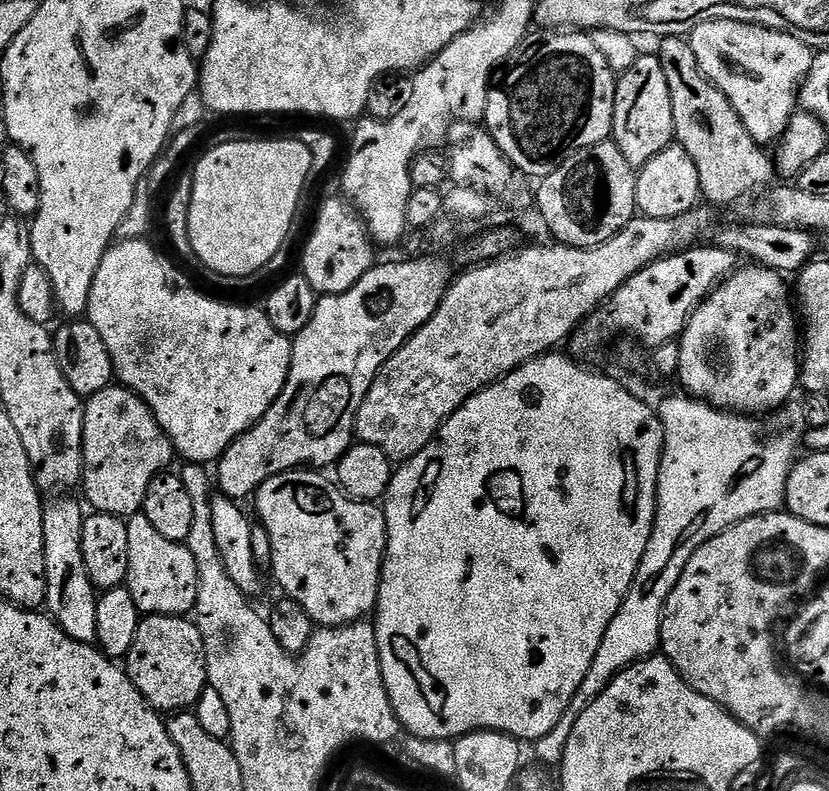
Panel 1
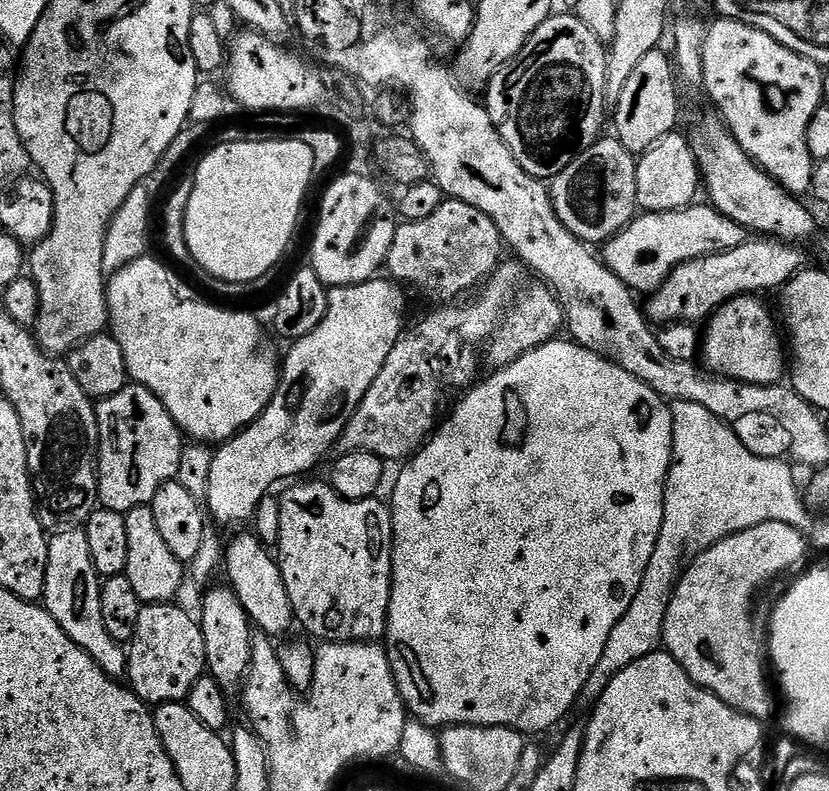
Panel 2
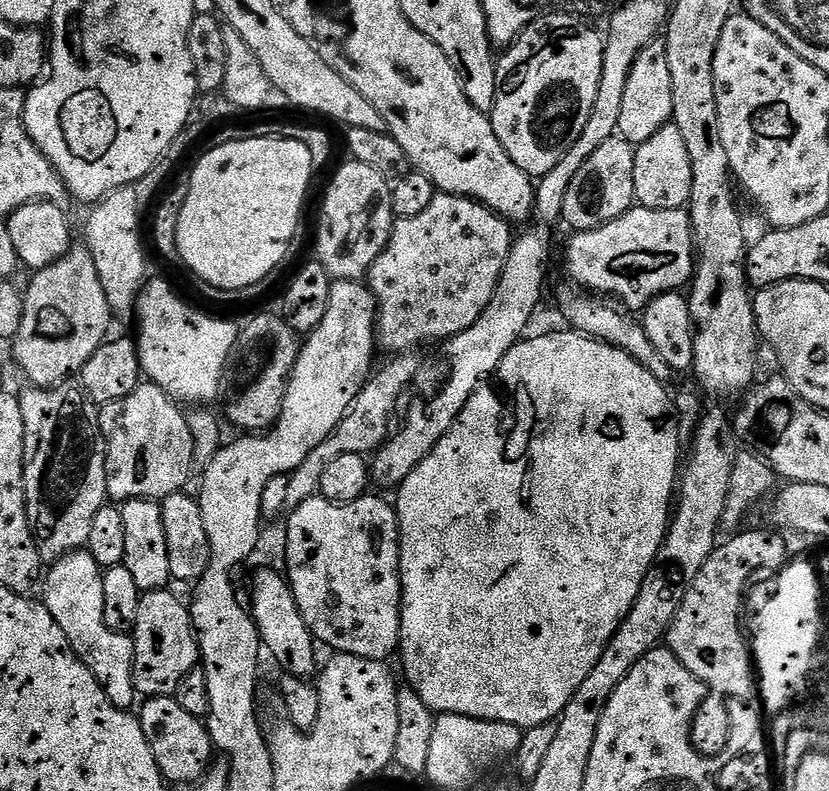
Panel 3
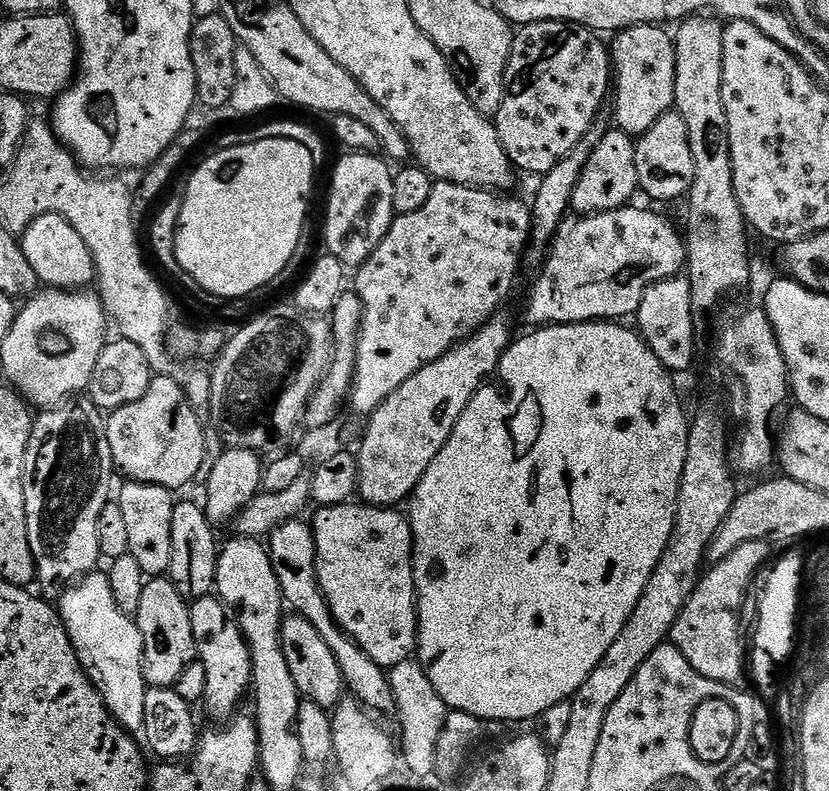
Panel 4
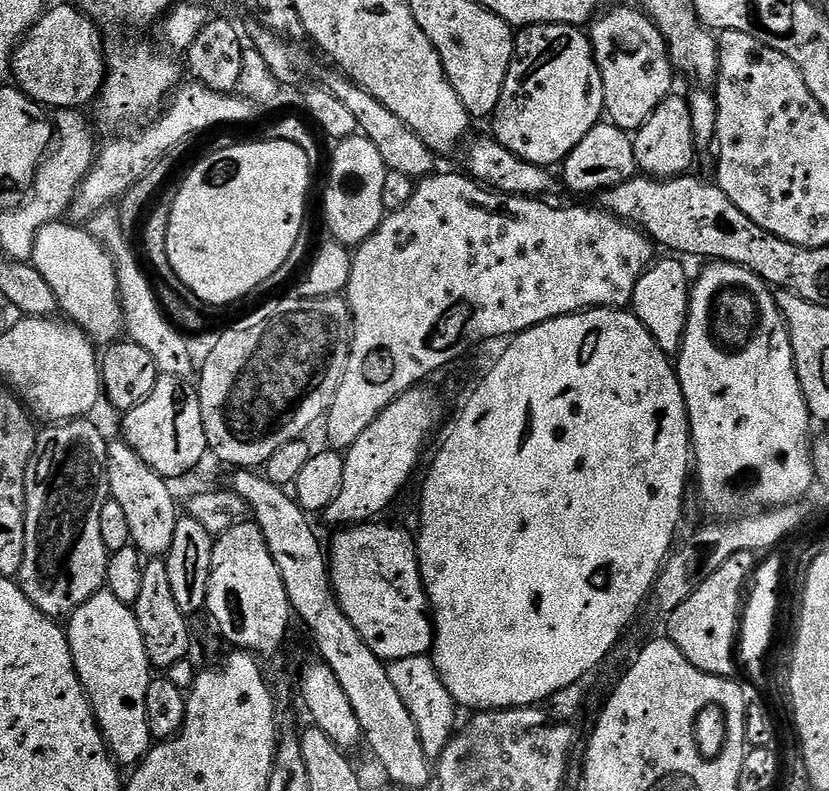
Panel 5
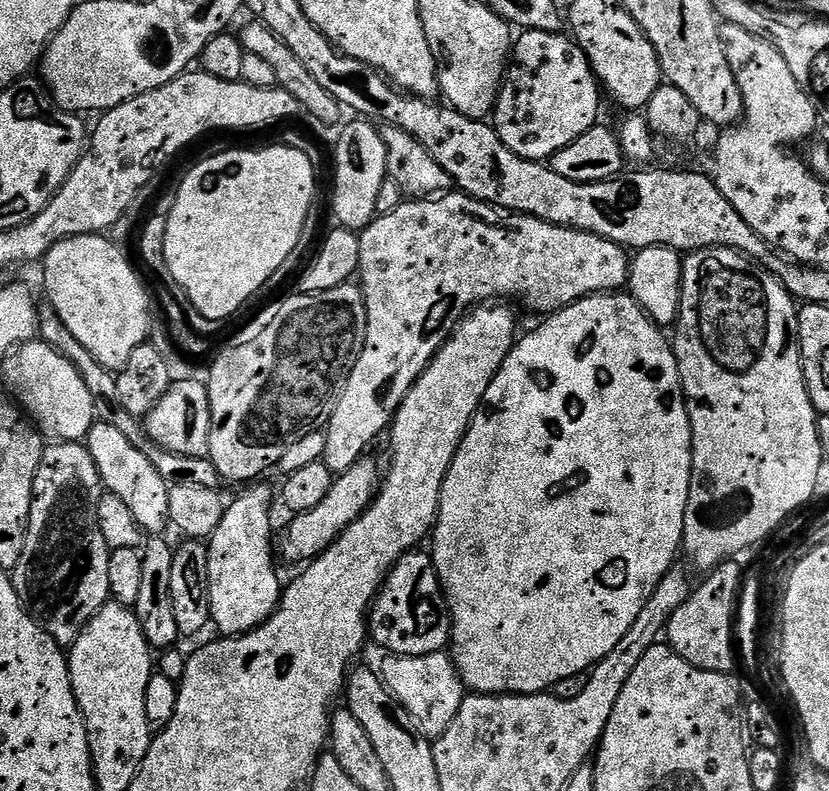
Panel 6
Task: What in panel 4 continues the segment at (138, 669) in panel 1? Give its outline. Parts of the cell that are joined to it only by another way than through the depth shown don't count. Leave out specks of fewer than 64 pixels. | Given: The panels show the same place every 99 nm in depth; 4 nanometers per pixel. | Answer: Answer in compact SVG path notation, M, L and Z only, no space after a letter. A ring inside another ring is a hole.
M167 575L149 579L134 617L142 634L142 674L148 688L171 688L182 678L182 670L198 657L189 601L175 588Z

